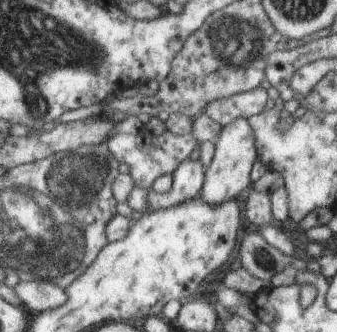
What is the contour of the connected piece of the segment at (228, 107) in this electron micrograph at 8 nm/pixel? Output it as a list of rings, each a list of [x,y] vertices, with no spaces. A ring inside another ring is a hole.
[[[256,87],[254,90],[244,91],[232,97],[214,99],[214,102],[206,105],[203,112],[223,127],[237,118],[249,119],[260,114],[268,104],[268,98],[265,88]]]

